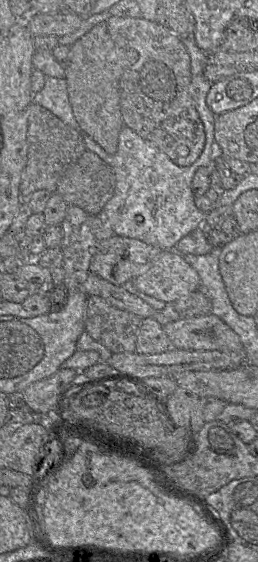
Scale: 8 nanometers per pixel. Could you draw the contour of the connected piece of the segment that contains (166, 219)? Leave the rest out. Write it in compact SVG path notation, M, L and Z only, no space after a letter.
M181 38L191 59L191 96L195 102L199 117L204 125L206 141L204 149L199 158L189 167L176 165L163 151L153 143L143 139L130 128L124 126L119 133L118 149L114 155L110 155L87 135L76 121L71 104L68 98L67 83L65 78L45 76L43 88L33 94L33 102L51 111L65 124L75 129L81 135L86 150L95 152L113 170L116 179L116 186L113 196L107 201L104 208L97 215L105 226L110 227L115 235L138 239L146 244L159 248L161 251L174 250L177 243L186 235L197 228L205 227L206 214L200 211L195 205L195 198L192 192L192 181L196 171L200 167L209 166L214 162L216 155L216 143L214 138L214 123L216 115L210 110L206 103L207 94L212 83L204 76L204 70L210 62L210 56L202 51L194 42L193 38Z

